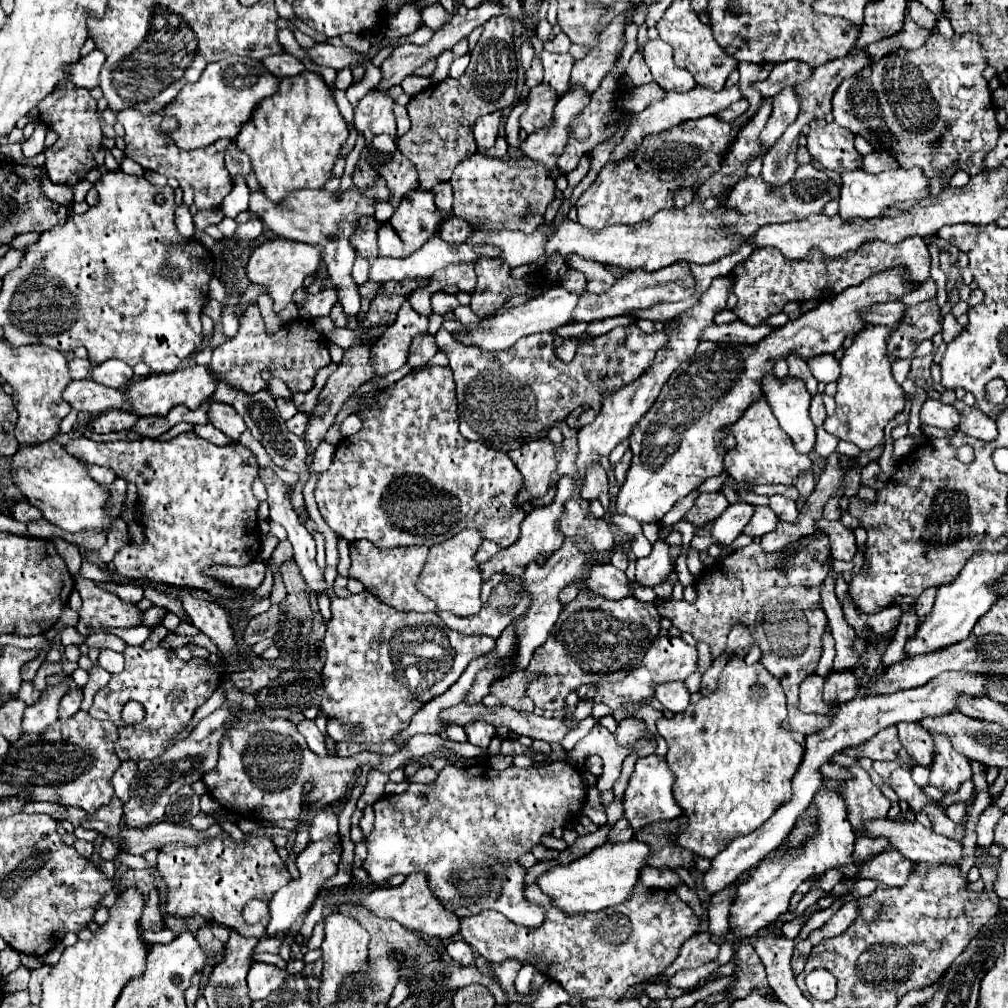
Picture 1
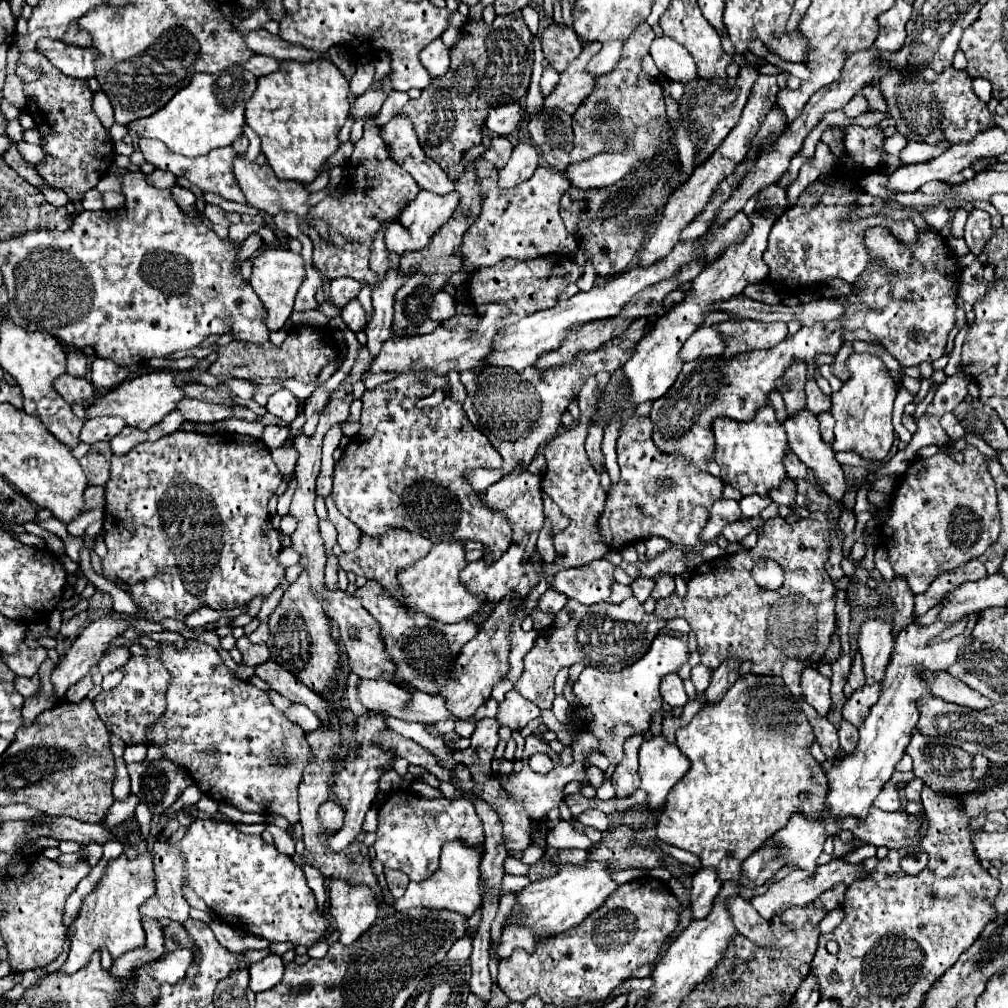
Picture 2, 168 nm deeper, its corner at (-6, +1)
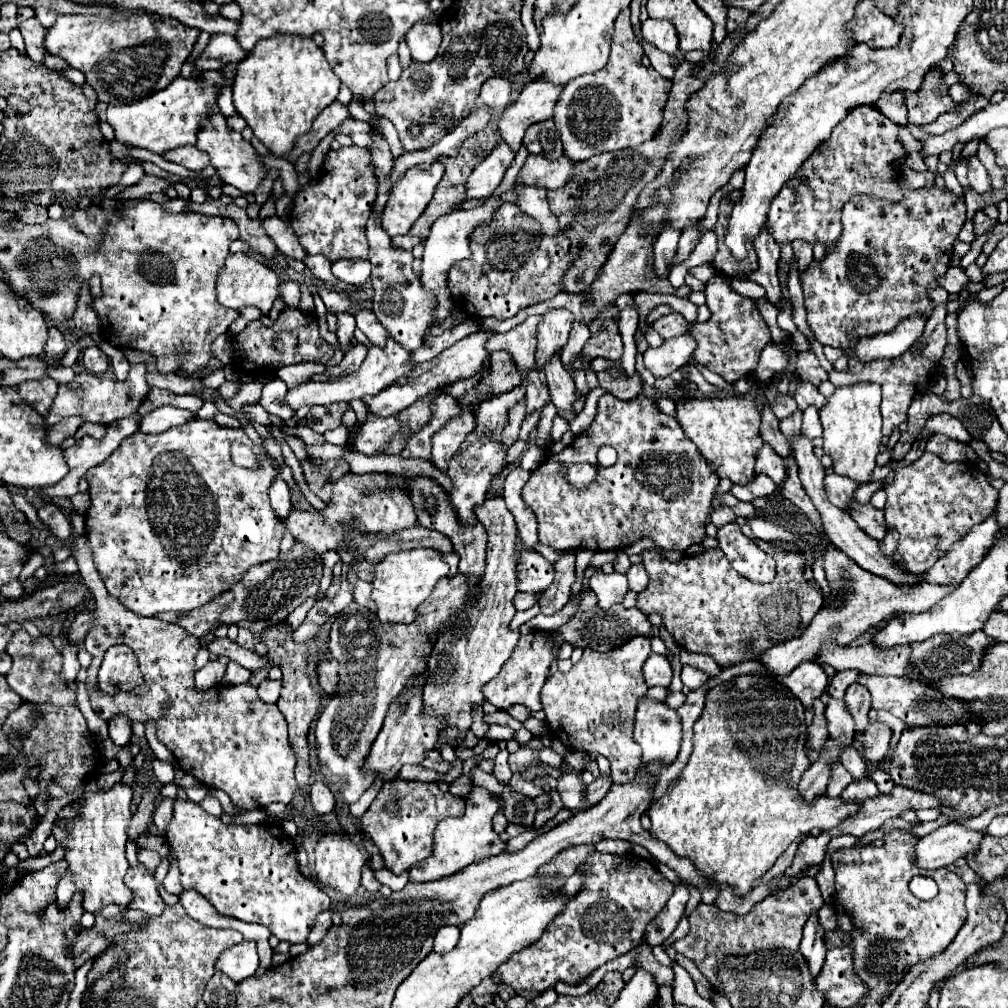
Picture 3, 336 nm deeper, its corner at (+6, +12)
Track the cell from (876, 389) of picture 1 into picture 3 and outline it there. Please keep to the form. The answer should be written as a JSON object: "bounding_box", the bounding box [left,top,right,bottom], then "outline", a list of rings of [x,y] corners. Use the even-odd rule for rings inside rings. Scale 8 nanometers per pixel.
{"bounding_box":[820,384,882,484],"outline":[[[856,384],[852,388],[836,388],[834,396],[828,398],[826,408],[820,410],[820,420],[824,426],[824,454],[828,454],[832,458],[832,468],[836,474],[840,476],[848,476],[858,484],[870,482],[872,480],[872,470],[876,468],[876,456],[880,452],[880,444],[882,444],[882,416],[880,416],[880,384]]]}

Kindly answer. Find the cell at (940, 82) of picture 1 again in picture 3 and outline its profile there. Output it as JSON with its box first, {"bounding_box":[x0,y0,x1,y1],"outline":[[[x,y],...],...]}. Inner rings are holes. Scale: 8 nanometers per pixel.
{"bounding_box":[906,68,958,126],"outline":[[[936,68],[924,78],[922,88],[918,92],[906,92],[906,106],[908,122],[922,126],[934,122],[944,112],[954,112],[958,104],[948,96],[948,86],[942,84],[942,70]]]}

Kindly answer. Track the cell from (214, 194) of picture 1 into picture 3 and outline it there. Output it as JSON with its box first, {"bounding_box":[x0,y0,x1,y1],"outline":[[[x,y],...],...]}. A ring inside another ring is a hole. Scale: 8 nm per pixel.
{"bounding_box":[164,146,210,172],"outline":[[[196,146],[176,148],[176,150],[172,150],[172,152],[166,152],[164,158],[170,160],[170,162],[176,162],[176,164],[188,168],[188,170],[194,170],[194,172],[198,172],[198,170],[202,170],[204,166],[210,164],[208,154],[206,154],[206,152],[200,152]]]}

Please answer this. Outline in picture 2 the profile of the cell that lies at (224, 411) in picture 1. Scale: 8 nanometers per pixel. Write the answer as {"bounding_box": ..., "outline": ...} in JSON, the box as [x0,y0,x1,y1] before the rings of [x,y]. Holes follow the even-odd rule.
{"bounding_box":[178,399,276,425],"outline":[[[184,399],[184,403],[180,403],[178,411],[184,411],[184,417],[194,421],[194,423],[214,423],[214,421],[224,421],[224,419],[230,419],[230,417],[246,419],[250,423],[258,421],[262,425],[276,423],[276,417],[270,415],[270,413],[260,417],[246,407],[226,407],[226,405],[220,407],[220,405],[204,403],[204,401],[198,401],[198,399]]]}

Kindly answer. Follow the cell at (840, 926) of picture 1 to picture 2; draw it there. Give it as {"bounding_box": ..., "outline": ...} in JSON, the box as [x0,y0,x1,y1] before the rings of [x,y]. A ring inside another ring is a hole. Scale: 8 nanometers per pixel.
{"bounding_box":[820,909,844,933],"outline":[[[834,909],[832,913],[828,913],[828,915],[820,921],[820,931],[822,931],[822,933],[830,933],[830,931],[834,931],[834,929],[842,923],[842,919],[844,919],[842,909]]]}

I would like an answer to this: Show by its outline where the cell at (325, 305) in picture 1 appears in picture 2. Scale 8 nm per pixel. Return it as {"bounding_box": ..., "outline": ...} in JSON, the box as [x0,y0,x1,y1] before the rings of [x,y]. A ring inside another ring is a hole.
{"bounding_box":[330,277,362,309],"outline":[[[338,277],[330,281],[330,303],[338,309],[342,309],[352,295],[358,295],[362,283],[352,277]]]}

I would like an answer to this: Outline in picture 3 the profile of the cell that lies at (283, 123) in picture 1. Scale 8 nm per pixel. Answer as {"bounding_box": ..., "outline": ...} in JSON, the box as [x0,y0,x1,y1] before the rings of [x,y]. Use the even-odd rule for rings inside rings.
{"bounding_box":[234,34,340,156],"outline":[[[276,34],[258,40],[234,78],[236,112],[254,130],[254,136],[276,156],[292,150],[296,136],[312,128],[314,118],[338,96],[340,80],[334,76],[324,52],[312,38]]]}

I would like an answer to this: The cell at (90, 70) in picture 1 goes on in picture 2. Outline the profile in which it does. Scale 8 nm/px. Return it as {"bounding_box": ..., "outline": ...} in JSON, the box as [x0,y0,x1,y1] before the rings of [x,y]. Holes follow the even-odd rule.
{"bounding_box":[40,39,100,79],"outline":[[[40,39],[40,51],[58,67],[64,75],[76,79],[90,79],[96,75],[96,59],[100,57],[96,49],[80,49],[56,39]]]}

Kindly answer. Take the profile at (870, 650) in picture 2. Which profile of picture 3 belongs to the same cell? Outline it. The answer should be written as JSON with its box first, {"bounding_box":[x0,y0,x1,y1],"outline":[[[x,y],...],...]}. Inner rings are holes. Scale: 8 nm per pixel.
{"bounding_box":[844,682,870,734],"outline":[[[854,682],[848,688],[846,696],[844,696],[844,704],[846,704],[846,708],[850,710],[850,714],[854,718],[854,724],[856,724],[854,734],[862,734],[866,730],[866,726],[868,726],[868,712],[870,712],[868,690],[862,684]]]}

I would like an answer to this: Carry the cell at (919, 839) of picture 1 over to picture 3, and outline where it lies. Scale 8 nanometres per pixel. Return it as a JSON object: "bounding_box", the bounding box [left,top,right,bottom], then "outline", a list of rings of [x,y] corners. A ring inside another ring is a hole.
{"bounding_box":[648,676,858,896],"outline":[[[738,676],[734,686],[716,686],[714,690],[708,692],[706,696],[706,706],[702,716],[696,720],[694,724],[694,750],[690,754],[690,760],[686,764],[686,768],[680,772],[680,776],[668,786],[668,790],[664,792],[662,798],[658,798],[650,808],[648,808],[648,816],[652,820],[650,826],[650,834],[664,842],[676,856],[680,858],[688,858],[692,860],[692,864],[700,870],[700,874],[704,878],[716,880],[716,882],[724,882],[728,886],[734,888],[736,896],[746,896],[748,888],[762,878],[776,862],[776,858],[804,832],[810,832],[812,828],[834,828],[834,824],[840,824],[846,816],[854,816],[858,812],[858,804],[844,804],[840,798],[832,800],[832,798],[820,798],[814,804],[808,804],[800,798],[796,784],[800,782],[800,776],[804,774],[804,770],[808,768],[810,760],[806,756],[806,722],[804,722],[804,706],[800,704],[800,700],[796,700],[796,696],[792,696],[792,692],[788,692],[788,688],[784,688],[784,684],[780,684],[776,678],[770,676]]]}

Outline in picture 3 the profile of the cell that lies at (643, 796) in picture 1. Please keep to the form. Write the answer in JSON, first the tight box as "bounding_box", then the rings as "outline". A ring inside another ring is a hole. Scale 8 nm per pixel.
{"bounding_box":[634,696,682,764],"outline":[[[648,696],[638,700],[634,740],[642,746],[642,760],[670,764],[676,760],[680,742],[682,742],[682,726],[680,716],[666,702],[650,700]]]}

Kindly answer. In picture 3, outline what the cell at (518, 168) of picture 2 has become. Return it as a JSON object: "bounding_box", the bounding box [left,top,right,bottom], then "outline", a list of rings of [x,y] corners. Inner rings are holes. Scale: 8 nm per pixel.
{"bounding_box":[466,144,514,198],"outline":[[[498,144],[488,158],[484,158],[474,170],[472,176],[468,176],[466,182],[466,196],[472,198],[484,198],[496,190],[496,186],[502,182],[506,168],[514,160],[514,152],[508,148],[508,144]]]}

